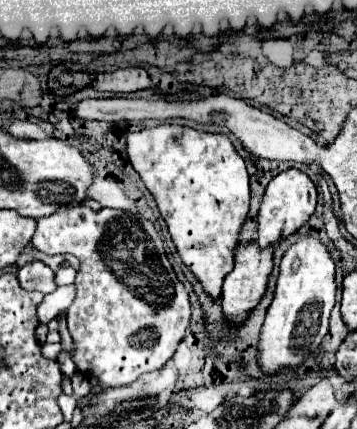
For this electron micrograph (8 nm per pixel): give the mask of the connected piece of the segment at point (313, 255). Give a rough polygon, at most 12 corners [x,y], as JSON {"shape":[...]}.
{"shape":[[317,233],[279,265],[259,341],[265,373],[319,351],[335,261]]}

